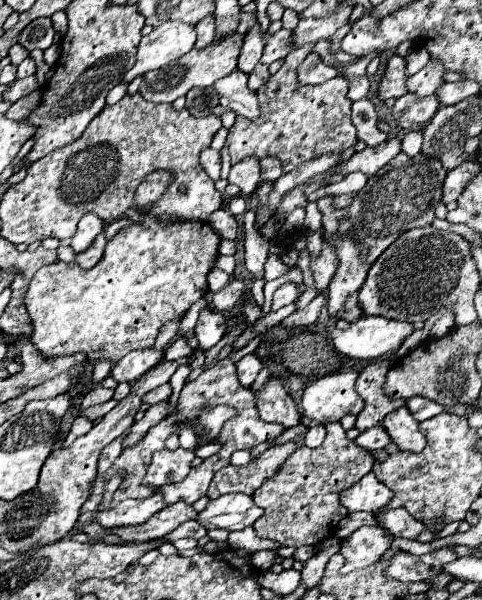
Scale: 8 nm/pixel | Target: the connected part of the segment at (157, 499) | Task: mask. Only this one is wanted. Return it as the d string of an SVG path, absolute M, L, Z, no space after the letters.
M152 495L148 499L126 499L118 507L108 511L96 511L96 513L82 513L78 519L78 527L74 527L72 533L80 531L80 525L86 523L86 519L96 517L104 527L132 527L138 523L144 523L154 513L158 513L162 507L166 507L162 495Z

